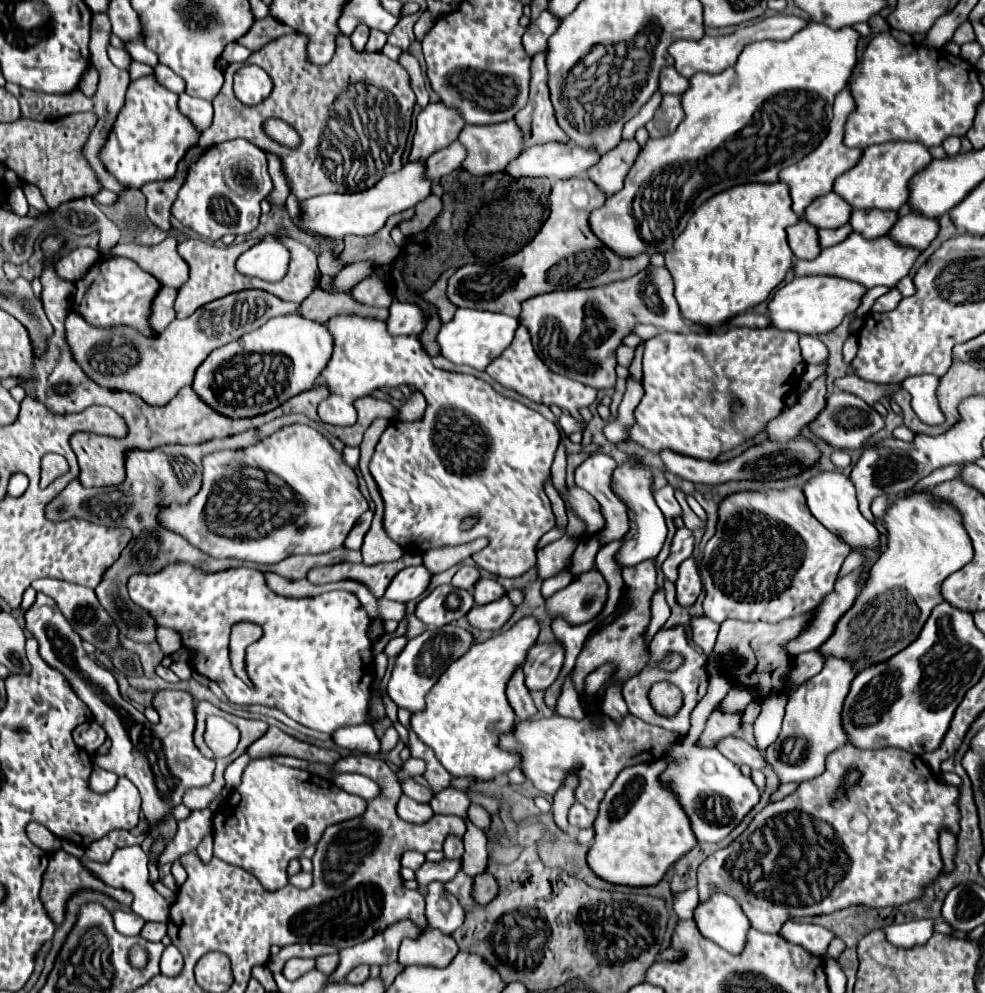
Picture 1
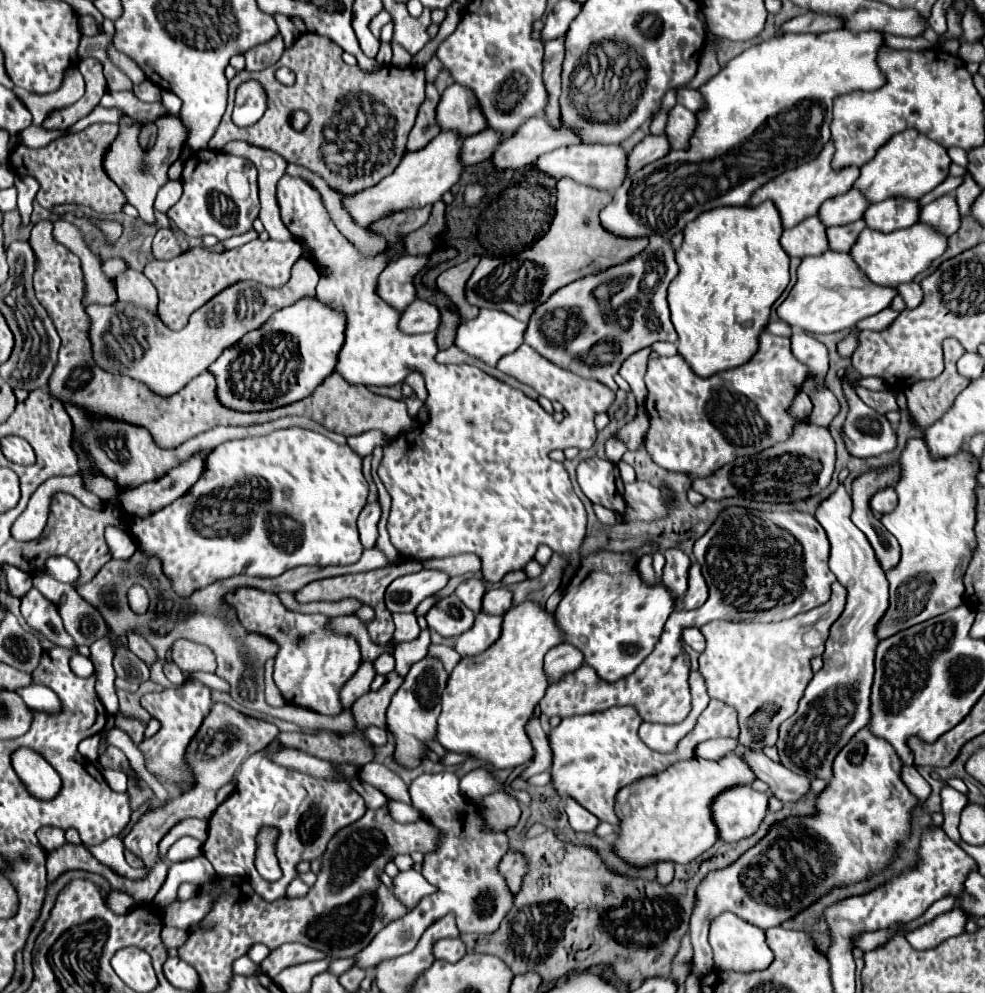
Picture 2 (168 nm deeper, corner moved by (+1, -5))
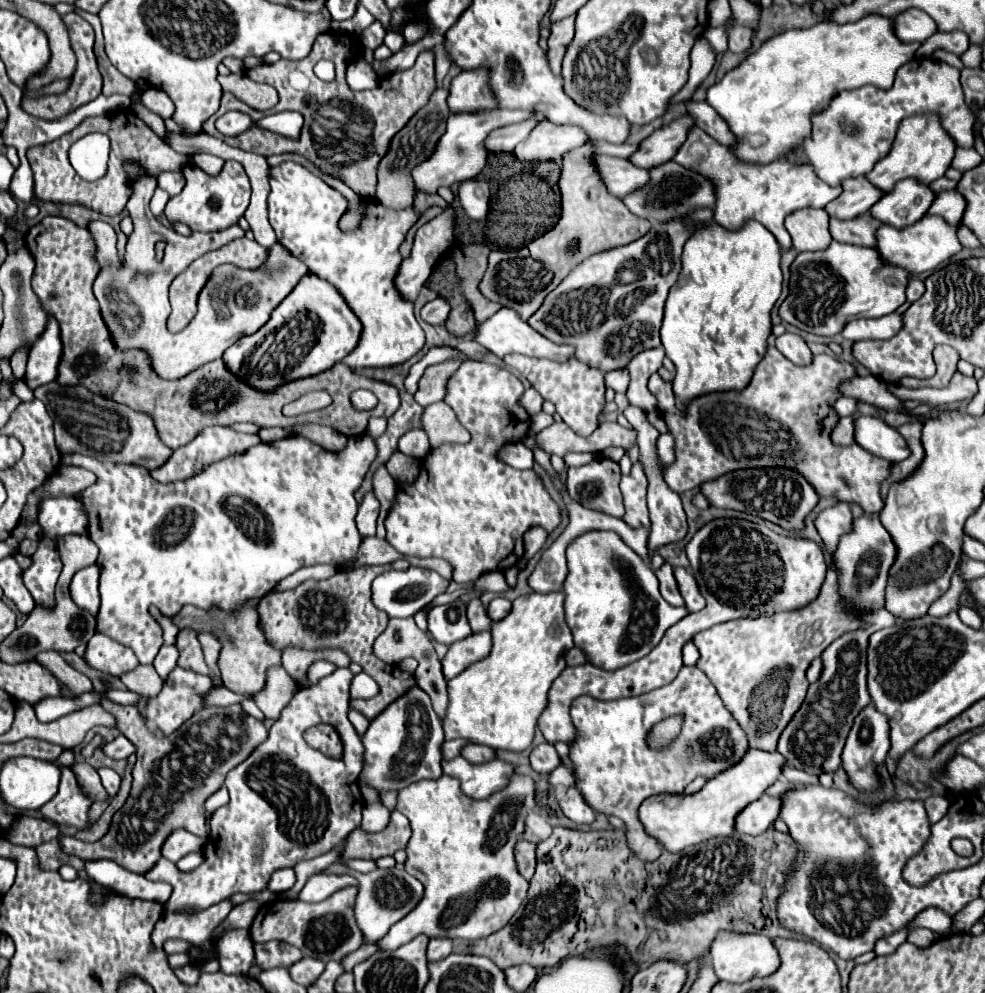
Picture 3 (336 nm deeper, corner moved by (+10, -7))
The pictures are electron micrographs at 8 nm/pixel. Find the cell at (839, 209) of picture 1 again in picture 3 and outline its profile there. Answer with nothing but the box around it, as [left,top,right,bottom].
[824,176,882,220]

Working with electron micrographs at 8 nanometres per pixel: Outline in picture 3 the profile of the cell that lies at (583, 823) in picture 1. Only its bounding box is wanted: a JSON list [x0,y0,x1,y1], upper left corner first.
[560,788,596,824]

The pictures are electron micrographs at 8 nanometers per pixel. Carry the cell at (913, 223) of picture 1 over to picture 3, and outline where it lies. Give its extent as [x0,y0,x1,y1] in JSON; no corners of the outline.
[926,190,966,224]

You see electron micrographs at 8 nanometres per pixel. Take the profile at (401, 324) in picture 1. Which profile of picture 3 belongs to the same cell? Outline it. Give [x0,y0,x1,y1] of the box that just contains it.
[420,298,450,326]

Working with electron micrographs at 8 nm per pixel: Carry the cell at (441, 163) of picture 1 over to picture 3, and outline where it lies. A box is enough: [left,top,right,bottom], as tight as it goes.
[488,114,544,154]

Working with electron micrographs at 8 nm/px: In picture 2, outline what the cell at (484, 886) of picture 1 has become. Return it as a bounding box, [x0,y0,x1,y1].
[501,850,529,890]

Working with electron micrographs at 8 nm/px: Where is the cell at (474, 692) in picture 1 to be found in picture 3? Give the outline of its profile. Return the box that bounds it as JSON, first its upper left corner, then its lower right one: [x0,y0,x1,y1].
[442,592,572,752]

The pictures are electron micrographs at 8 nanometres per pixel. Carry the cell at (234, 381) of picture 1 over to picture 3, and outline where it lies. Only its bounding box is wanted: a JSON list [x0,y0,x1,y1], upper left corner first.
[222,274,362,392]

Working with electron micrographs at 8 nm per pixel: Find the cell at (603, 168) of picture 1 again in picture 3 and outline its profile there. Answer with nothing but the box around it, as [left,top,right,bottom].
[628,116,694,168]

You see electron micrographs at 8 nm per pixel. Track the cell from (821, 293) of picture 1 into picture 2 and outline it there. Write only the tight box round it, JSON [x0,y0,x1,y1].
[777,250,897,334]

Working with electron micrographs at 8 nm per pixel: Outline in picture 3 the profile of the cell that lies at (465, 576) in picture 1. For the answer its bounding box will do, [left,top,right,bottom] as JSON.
[466,598,492,632]

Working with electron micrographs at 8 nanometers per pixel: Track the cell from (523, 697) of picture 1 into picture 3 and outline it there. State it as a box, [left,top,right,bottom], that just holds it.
[530,742,562,774]

